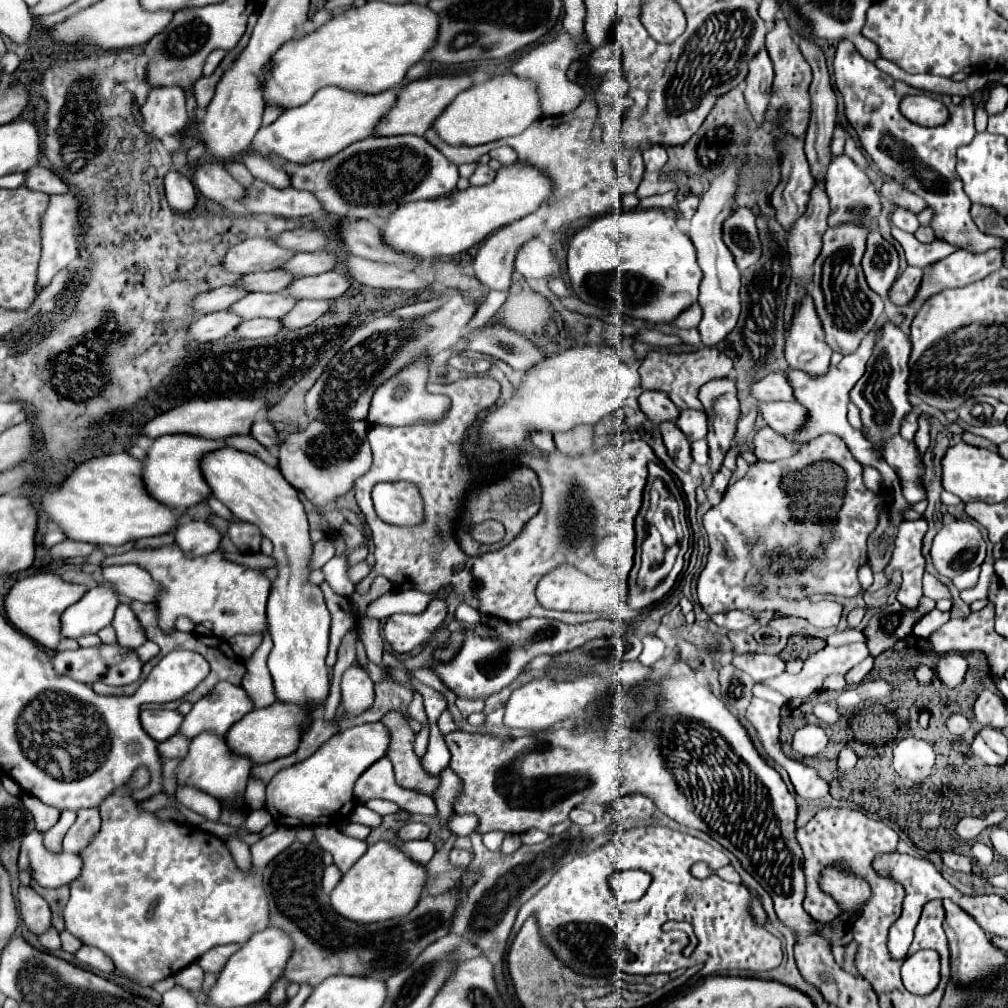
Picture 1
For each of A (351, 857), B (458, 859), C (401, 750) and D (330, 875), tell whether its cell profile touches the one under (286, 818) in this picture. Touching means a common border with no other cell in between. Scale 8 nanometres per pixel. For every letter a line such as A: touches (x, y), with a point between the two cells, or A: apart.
A: touches (326, 825)
B: apart
C: touches (388, 736)
D: apart

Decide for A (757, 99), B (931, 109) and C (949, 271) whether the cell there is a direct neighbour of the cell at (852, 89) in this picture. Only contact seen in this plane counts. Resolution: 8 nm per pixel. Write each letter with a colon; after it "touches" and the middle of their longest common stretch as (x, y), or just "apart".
A: apart
B: touches (920, 124)
C: touches (981, 251)

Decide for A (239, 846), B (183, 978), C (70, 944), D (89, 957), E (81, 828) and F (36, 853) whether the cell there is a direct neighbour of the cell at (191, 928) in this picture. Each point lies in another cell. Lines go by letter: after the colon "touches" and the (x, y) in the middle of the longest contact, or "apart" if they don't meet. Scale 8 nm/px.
A: touches (234, 859)
B: touches (183, 967)
C: touches (74, 935)
D: touches (103, 952)
E: touches (95, 833)
F: touches (80, 868)

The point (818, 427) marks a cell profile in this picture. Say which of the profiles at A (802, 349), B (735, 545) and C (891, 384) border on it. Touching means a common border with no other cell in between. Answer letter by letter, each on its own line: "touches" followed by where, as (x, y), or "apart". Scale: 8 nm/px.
A: touches (809, 374)
B: touches (843, 442)
C: touches (865, 365)

